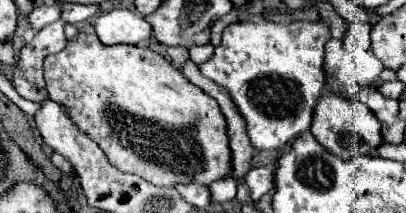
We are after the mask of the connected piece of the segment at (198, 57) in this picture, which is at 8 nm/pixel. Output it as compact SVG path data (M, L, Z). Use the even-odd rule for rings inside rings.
M208 42L208 44L198 44L198 46L192 46L190 48L190 58L198 64L198 62L206 62L210 56L212 56L212 50L214 46Z

